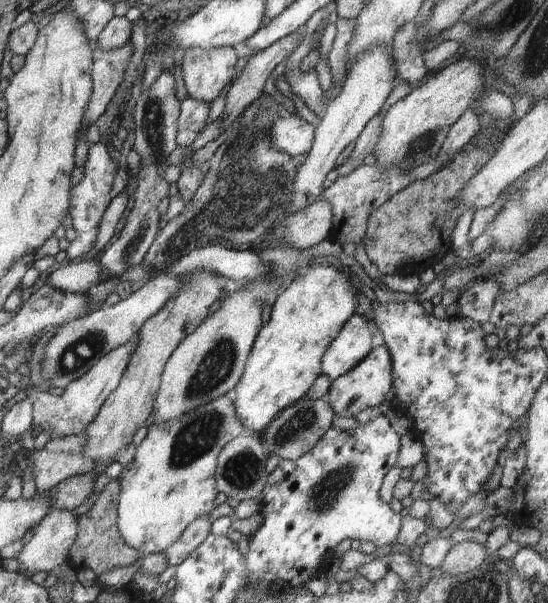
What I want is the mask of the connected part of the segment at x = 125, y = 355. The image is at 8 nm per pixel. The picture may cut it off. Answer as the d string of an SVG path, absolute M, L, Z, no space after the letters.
M134 336L129 343L125 343L123 347L113 349L102 356L85 375L69 383L61 396L54 396L51 392L37 391L37 386L29 386L21 395L29 397L33 405L33 429L38 427L41 431L50 433L52 437L69 437L83 433L97 417L105 399L117 389L127 363L131 359L134 345L137 345L137 336Z

